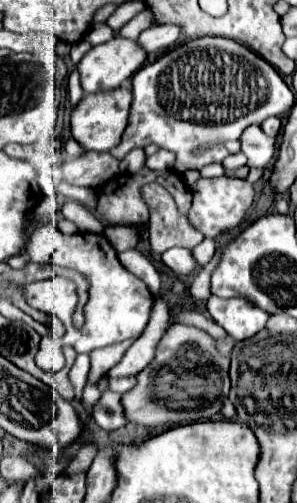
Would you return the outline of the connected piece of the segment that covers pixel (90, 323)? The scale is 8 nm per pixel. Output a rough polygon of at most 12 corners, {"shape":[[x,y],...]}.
{"shape":[[32,232],[32,262],[90,280],[88,354],[144,332],[154,298],[102,234]]}

